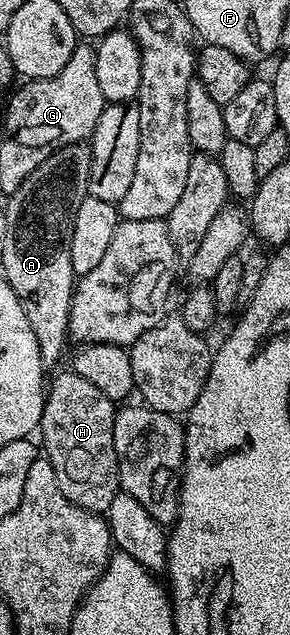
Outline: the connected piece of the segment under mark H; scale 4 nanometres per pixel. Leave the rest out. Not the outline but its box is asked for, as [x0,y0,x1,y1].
[39,371,121,515]

